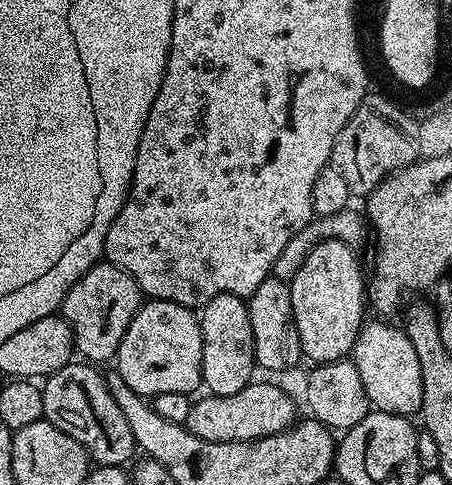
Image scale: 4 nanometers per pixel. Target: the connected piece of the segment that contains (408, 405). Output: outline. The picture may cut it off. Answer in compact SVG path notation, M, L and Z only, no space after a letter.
M390 321L378 322L382 323L363 322L352 352L352 362L360 373L360 381L364 381L364 393L368 393L373 410L407 417L417 416L422 410L424 385L416 349L412 349L412 341L408 341L401 326L393 327Z

